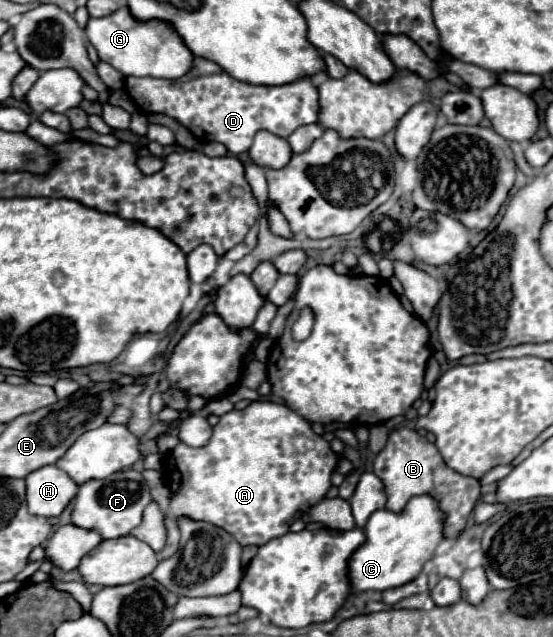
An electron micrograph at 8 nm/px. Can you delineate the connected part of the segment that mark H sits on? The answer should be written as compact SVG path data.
M45 466L27 478L27 506L37 516L59 516L77 494L77 484L57 466Z

